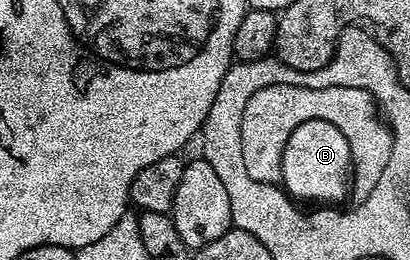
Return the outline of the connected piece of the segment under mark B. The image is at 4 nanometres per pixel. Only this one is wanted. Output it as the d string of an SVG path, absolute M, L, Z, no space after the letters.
M308 121L308 123L304 123L302 127L298 127L296 131L294 131L294 135L288 139L288 143L282 147L282 163L284 163L284 179L286 179L286 187L288 187L288 191L290 191L290 195L292 195L292 199L296 201L296 203L300 203L300 205L308 205L310 203L310 199L314 197L316 199L316 203L318 205L330 205L330 207L334 207L334 213L336 213L336 207L340 207L340 211L342 211L342 215L348 215L350 213L350 175L346 173L346 143L344 143L344 139L342 139L342 135L338 133L338 129L336 127L332 127L330 123L324 123L324 121Z

